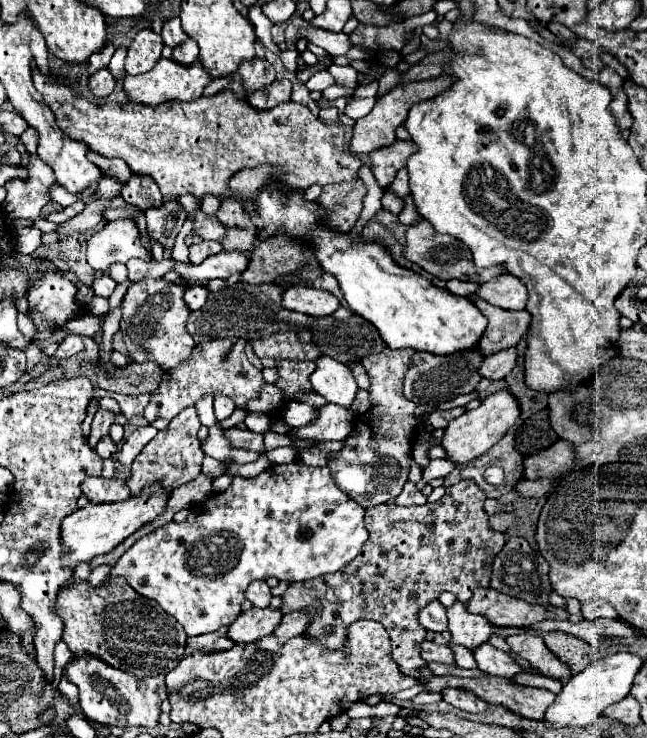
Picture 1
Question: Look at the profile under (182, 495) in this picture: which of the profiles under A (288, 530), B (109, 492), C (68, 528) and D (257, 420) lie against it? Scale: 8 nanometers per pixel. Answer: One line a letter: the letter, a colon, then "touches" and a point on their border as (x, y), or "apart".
A: touches (202, 501)
B: apart
C: touches (164, 507)
D: apart

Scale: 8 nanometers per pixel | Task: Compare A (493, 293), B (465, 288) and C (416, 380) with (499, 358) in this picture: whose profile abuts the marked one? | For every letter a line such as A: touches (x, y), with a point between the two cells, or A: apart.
A: apart
B: apart
C: touches (479, 368)

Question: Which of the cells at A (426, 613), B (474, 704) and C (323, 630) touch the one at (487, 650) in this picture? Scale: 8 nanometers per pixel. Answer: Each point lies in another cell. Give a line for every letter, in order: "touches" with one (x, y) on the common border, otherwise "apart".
A: apart
B: apart
C: touches (499, 676)

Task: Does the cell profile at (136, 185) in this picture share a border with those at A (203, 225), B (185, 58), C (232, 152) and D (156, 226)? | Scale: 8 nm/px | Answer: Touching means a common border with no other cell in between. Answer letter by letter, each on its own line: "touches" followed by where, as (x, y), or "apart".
A: apart
B: apart
C: touches (153, 181)
D: touches (155, 207)

